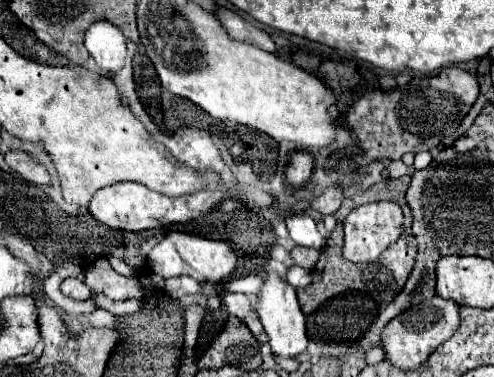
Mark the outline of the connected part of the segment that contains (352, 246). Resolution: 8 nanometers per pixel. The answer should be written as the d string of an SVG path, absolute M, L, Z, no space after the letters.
M373 202L363 204L351 210L351 214L343 220L345 224L345 244L343 256L351 262L371 262L381 256L381 252L395 242L403 232L403 210L397 202Z

